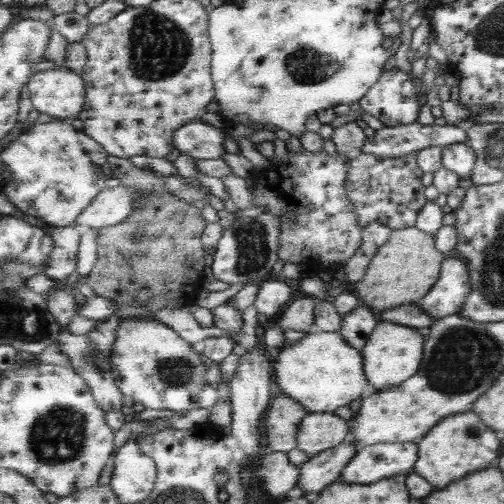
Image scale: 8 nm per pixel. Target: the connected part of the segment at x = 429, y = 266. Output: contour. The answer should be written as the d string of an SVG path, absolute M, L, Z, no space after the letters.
M416 226L394 229L390 241L371 261L363 281L348 286L360 298L362 305L378 313L408 303L418 304L442 277L443 261L445 256L437 249L437 239L433 234L427 234Z

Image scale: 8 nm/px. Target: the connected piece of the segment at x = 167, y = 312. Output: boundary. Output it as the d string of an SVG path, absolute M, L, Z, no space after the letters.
M165 308L153 313L153 318L157 321L166 323L173 330L177 330L187 342L201 342L206 338L219 337L222 330L213 325L211 328L205 328L197 322L193 314L188 312L188 308Z

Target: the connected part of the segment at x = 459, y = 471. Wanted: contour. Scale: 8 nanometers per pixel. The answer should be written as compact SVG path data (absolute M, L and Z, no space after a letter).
M474 411L454 414L435 425L425 437L417 441L419 460L415 463L415 472L427 478L433 486L451 484L469 472L487 468L487 464L499 456L501 440L482 418Z

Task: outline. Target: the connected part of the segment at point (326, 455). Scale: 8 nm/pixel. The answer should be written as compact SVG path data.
M354 441L342 442L341 445L310 457L308 461L299 466L301 476L298 487L301 488L304 495L309 492L319 494L342 476L343 469L359 450L360 447L354 444Z

